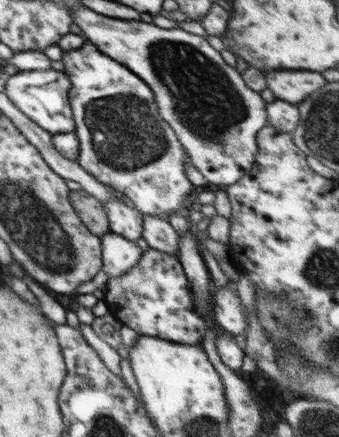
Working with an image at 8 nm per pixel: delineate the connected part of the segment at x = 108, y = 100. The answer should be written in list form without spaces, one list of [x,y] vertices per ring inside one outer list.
[[[89,40],[83,46],[71,49],[71,52],[63,51],[61,62],[65,66],[65,74],[71,80],[69,104],[76,124],[74,134],[80,143],[77,161],[81,168],[103,184],[123,192],[142,215],[151,214],[168,220],[177,210],[186,213],[197,191],[185,173],[185,160],[189,161],[190,158],[171,125],[161,118],[151,87],[124,64],[99,52],[97,46]]]

